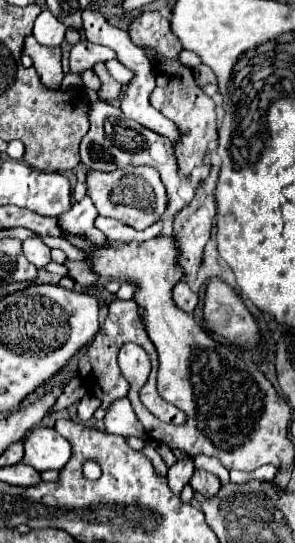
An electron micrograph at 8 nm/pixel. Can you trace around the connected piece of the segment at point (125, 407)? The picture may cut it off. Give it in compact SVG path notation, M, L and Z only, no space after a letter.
M121 398L119 402L113 402L107 408L107 416L105 416L105 430L109 434L117 434L117 436L137 436L137 438L145 438L145 428L139 422L139 418L135 416L131 402L127 398Z

